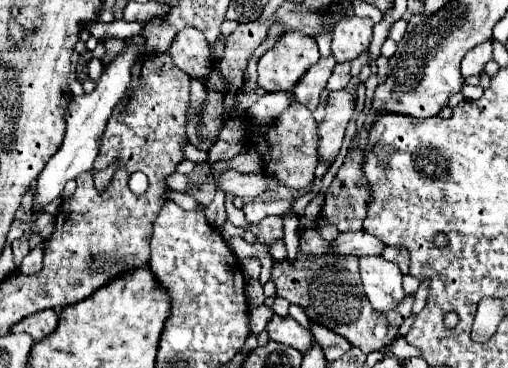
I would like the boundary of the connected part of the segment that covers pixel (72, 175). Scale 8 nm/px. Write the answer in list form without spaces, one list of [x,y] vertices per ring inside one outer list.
[[[136,35],[136,37],[128,39],[128,51],[118,55],[104,69],[96,89],[90,95],[82,95],[82,97],[72,99],[70,107],[66,109],[66,135],[64,135],[64,141],[62,141],[60,149],[54,153],[54,157],[46,163],[42,173],[38,175],[34,201],[32,201],[32,211],[34,213],[44,211],[44,207],[48,203],[62,197],[62,189],[70,179],[76,179],[80,173],[92,169],[92,163],[94,163],[94,159],[98,155],[98,149],[100,149],[100,139],[102,139],[102,133],[104,133],[104,127],[106,127],[106,119],[112,115],[114,105],[126,93],[126,89],[130,85],[130,67],[134,65],[134,61],[136,61],[136,57],[140,53],[144,53],[144,37]]]

